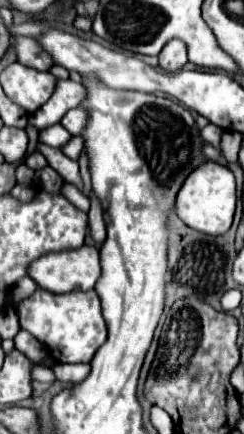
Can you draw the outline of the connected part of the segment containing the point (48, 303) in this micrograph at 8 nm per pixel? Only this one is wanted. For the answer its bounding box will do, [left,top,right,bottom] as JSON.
[17,289,107,363]

